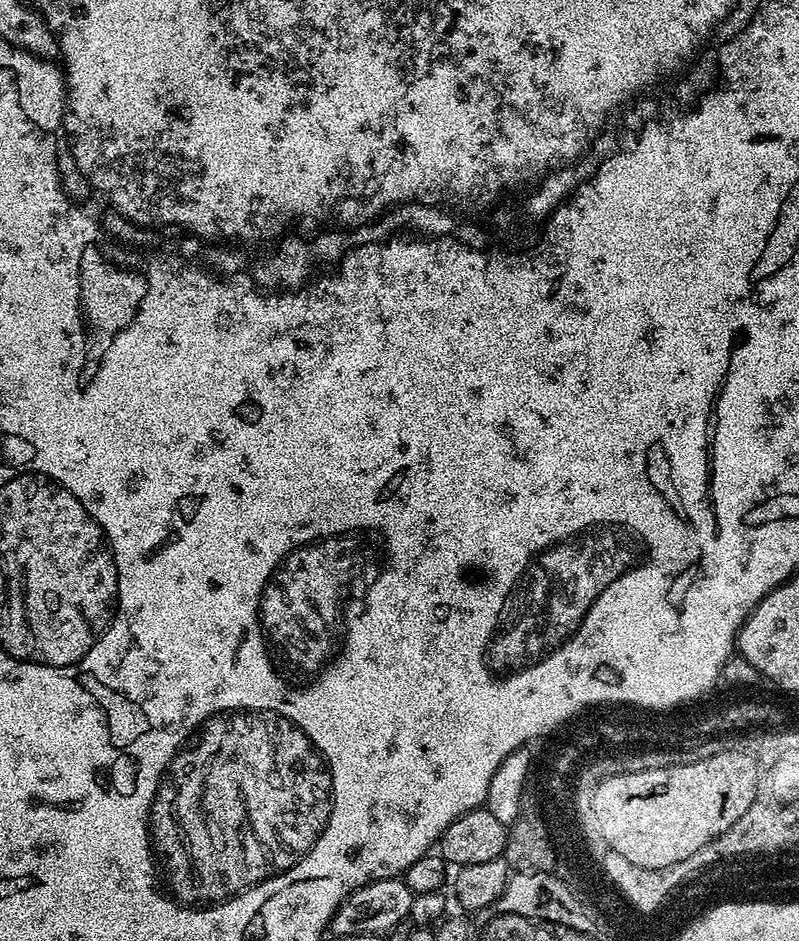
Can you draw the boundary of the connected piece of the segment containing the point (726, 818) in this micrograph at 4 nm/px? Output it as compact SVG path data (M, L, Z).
M733 751L689 764L606 777L598 794L600 829L635 865L674 866L729 830L750 809L758 790L757 765L756 758Z

